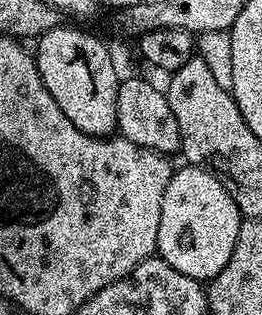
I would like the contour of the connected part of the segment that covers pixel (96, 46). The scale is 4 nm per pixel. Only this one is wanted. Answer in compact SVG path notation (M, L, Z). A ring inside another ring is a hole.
M58 25L36 40L35 58L39 77L67 121L88 135L109 137L117 131L117 85L119 74L113 55L101 39L77 27Z

